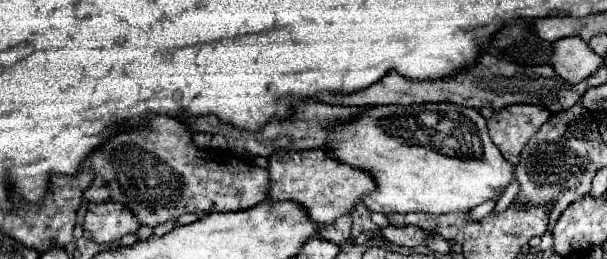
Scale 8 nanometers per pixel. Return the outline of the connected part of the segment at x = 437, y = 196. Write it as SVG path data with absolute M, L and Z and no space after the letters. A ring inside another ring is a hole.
M419 103L419 105L377 105L359 109L355 119L335 125L329 131L325 149L341 163L371 171L375 191L363 197L363 205L377 213L459 213L471 211L491 197L501 197L515 179L515 167L503 159L493 145L487 123L477 109L455 103Z

